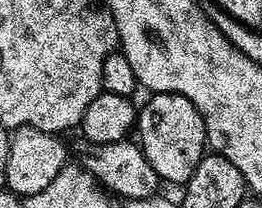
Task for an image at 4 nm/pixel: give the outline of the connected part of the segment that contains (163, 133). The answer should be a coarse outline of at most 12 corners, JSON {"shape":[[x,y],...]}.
{"shape":[[154,92],[136,139],[161,182],[184,186],[207,152],[203,118]]}

